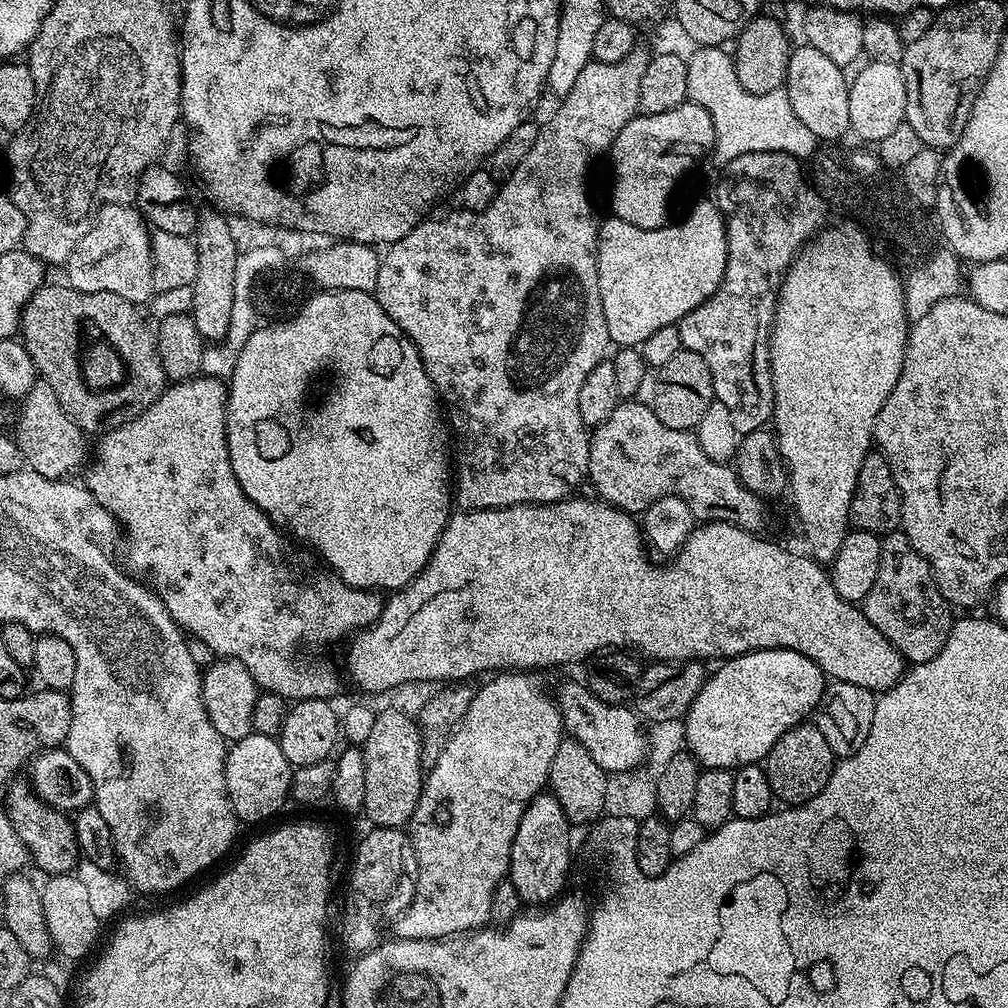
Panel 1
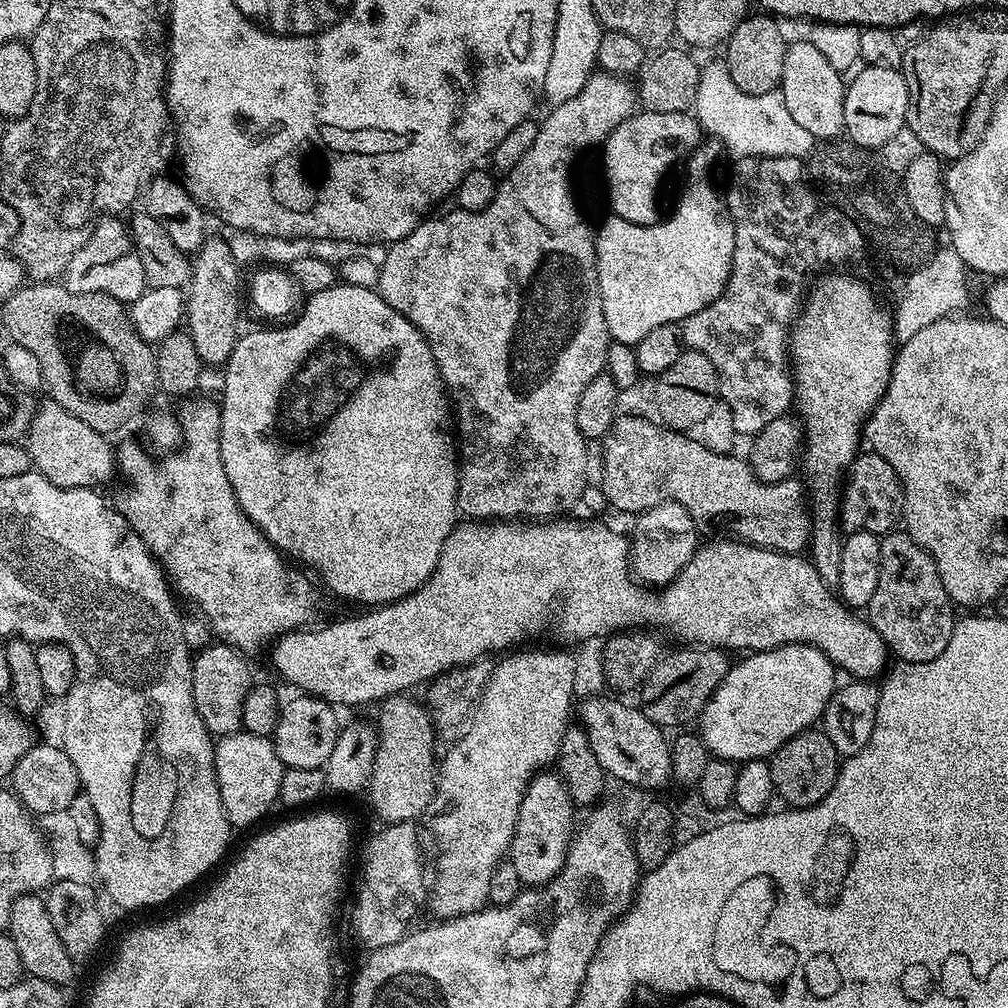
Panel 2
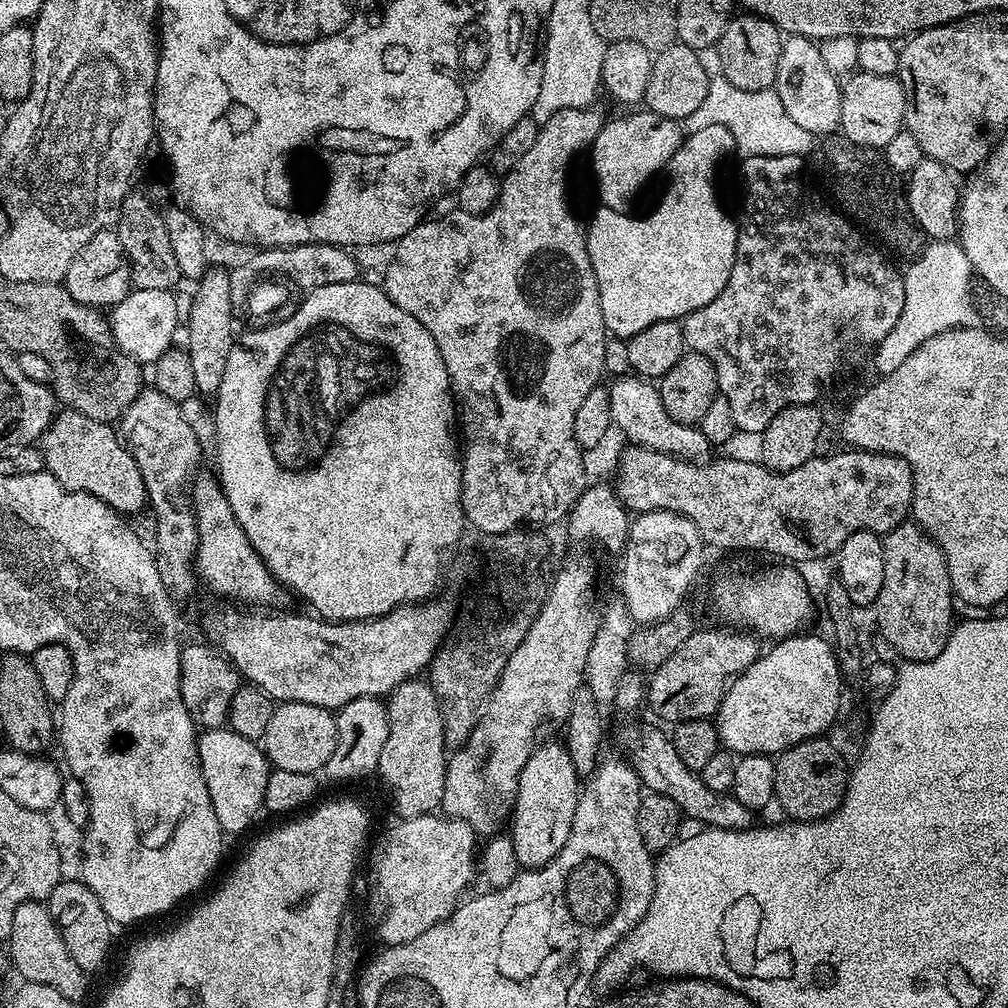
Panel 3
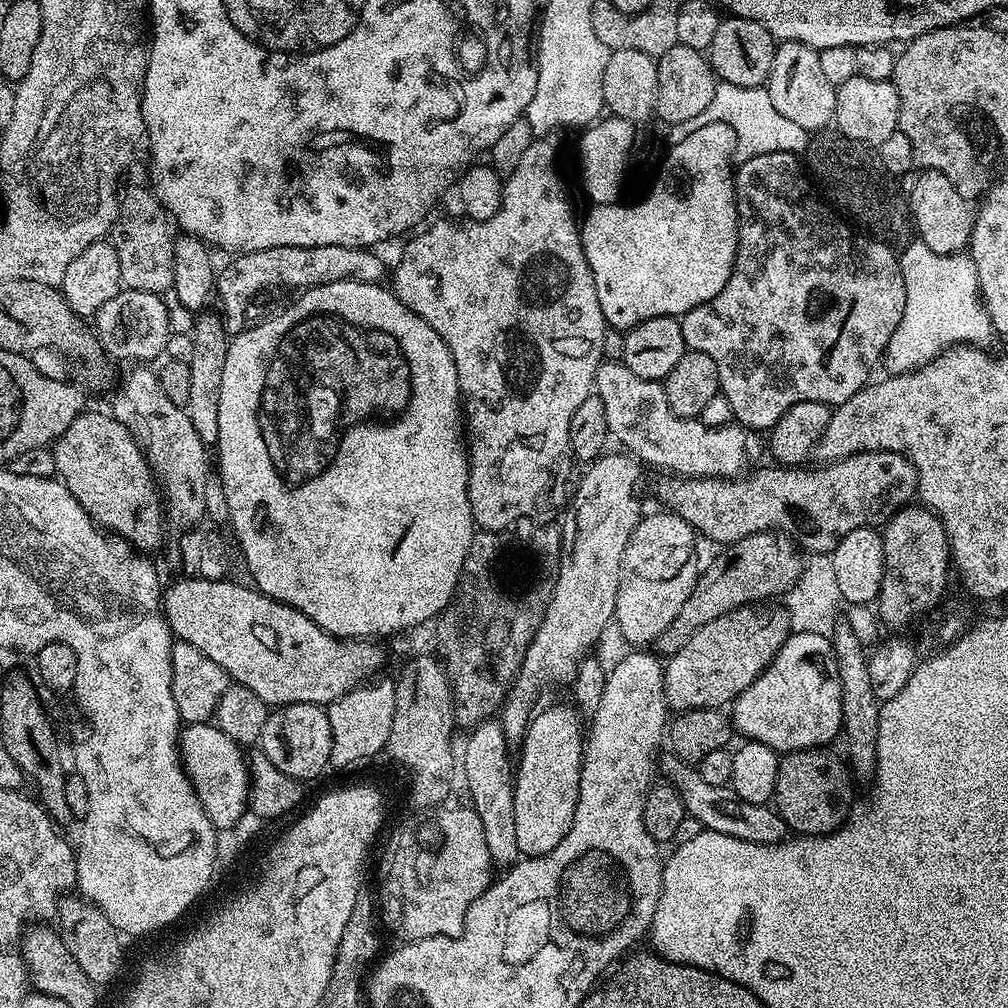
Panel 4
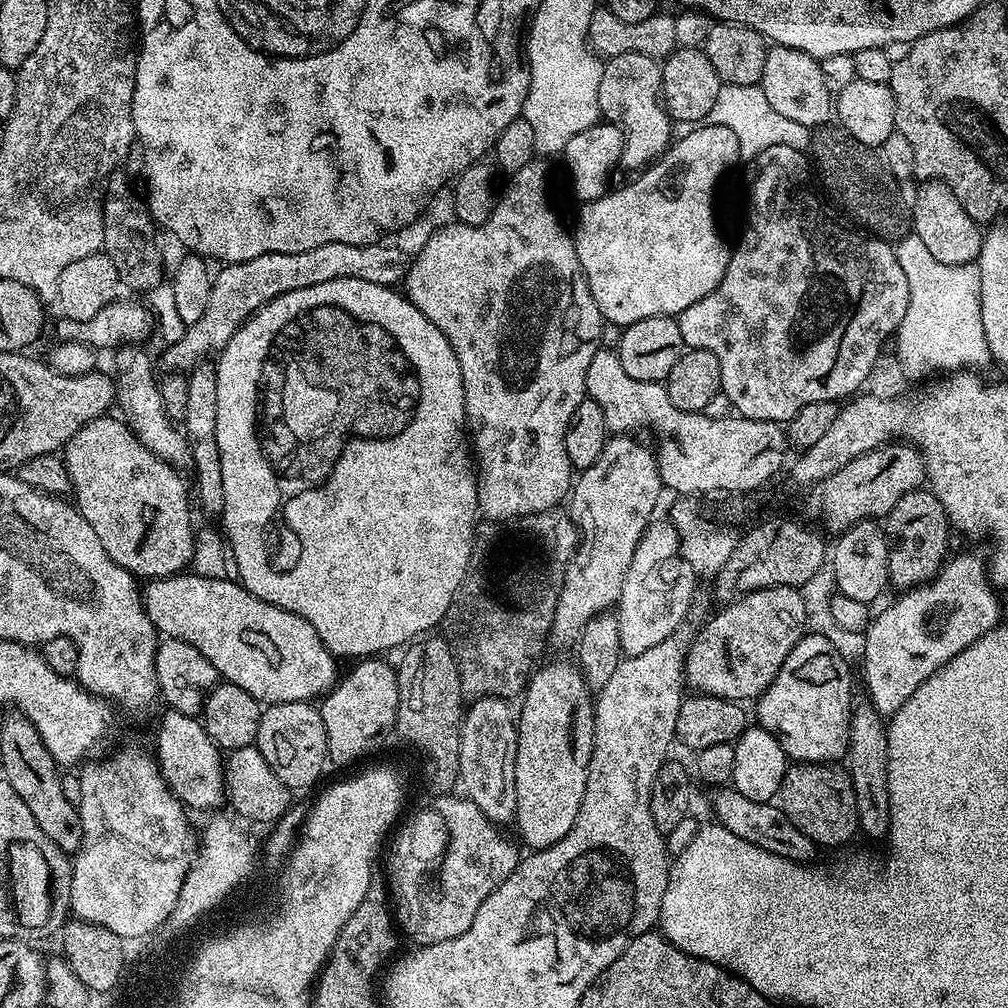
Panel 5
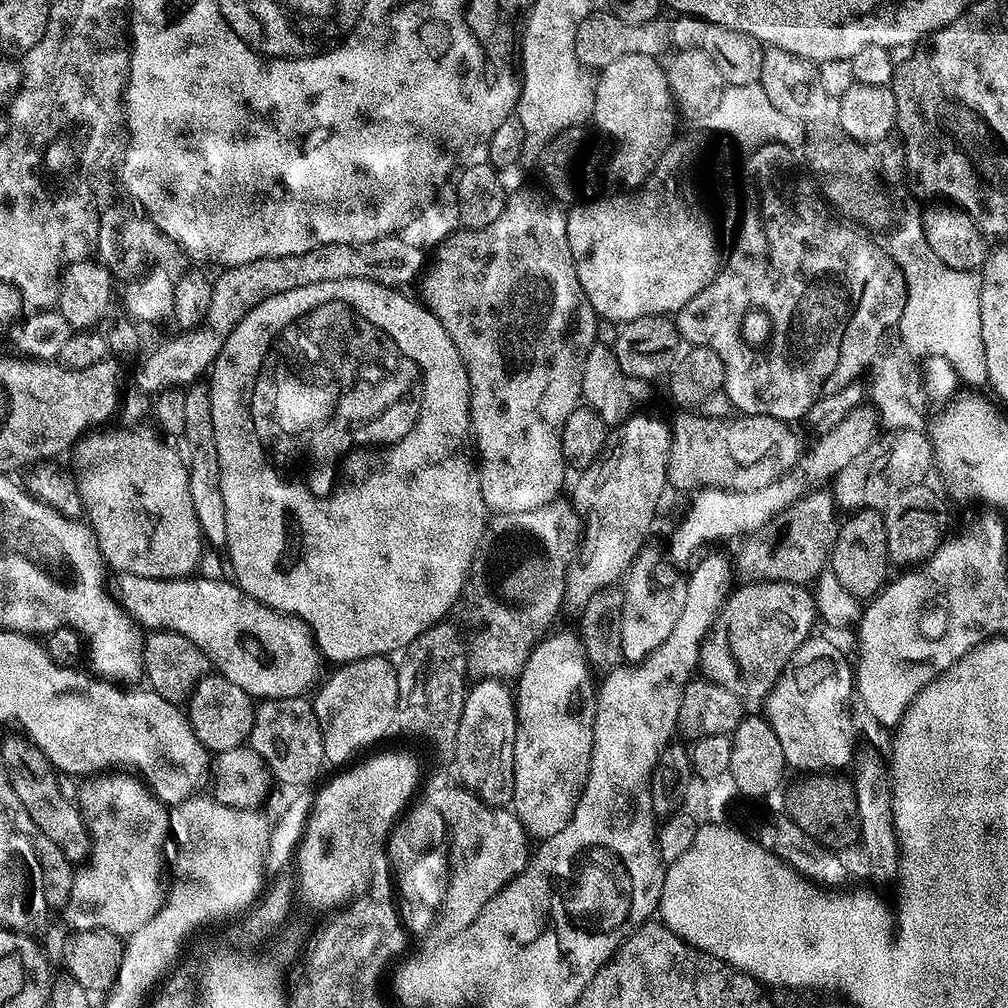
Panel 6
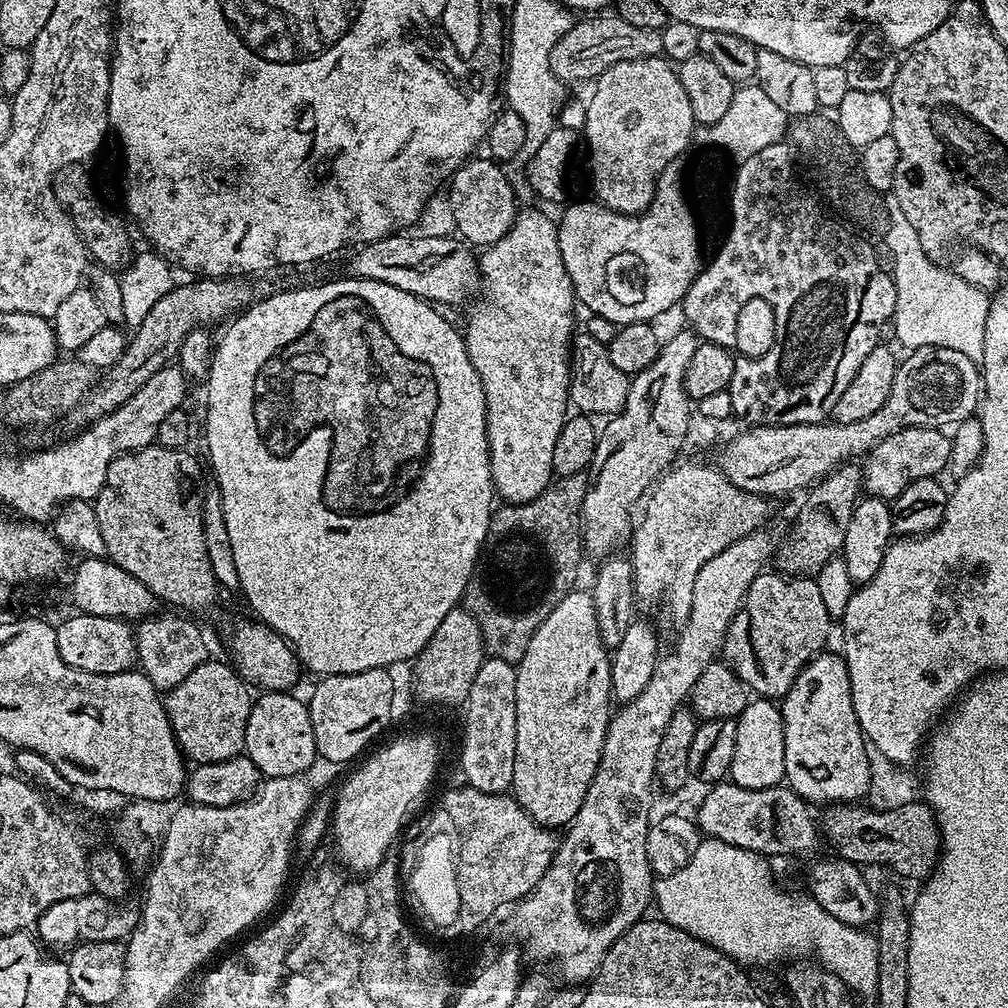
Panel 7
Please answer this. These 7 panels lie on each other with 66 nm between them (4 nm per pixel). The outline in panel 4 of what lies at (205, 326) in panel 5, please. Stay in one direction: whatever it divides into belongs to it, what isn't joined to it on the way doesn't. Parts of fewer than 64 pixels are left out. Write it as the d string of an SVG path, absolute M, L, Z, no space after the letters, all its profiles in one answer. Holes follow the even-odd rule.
M274 246L274 250L258 250L257 252L246 252L237 255L223 269L219 269L214 285L214 300L220 303L218 315L224 323L224 329L229 334L244 331L246 321L244 321L244 307L251 302L255 296L260 296L263 292L272 292L275 288L317 288L326 286L330 282L362 282L363 284L375 284L383 281L384 264L375 256L375 251L367 248L351 248L350 246Z

